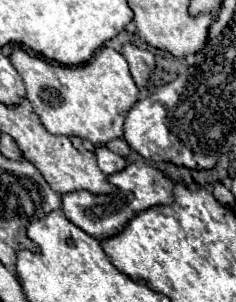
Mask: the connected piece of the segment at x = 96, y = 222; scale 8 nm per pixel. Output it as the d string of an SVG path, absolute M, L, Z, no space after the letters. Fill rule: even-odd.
M142 160L128 164L122 172L110 174L110 184L114 184L116 190L110 192L110 194L104 194L104 196L94 196L94 194L86 192L86 190L70 192L70 194L62 196L62 212L64 212L64 216L74 226L78 226L86 234L94 236L96 240L106 240L106 238L112 238L112 236L120 234L130 218L134 218L136 214L140 214L140 212L144 212L144 210L148 210L152 206L158 206L158 204L168 206L168 204L174 202L174 198L172 198L174 182L168 180L164 176L164 172L152 168L150 164L146 164Z

